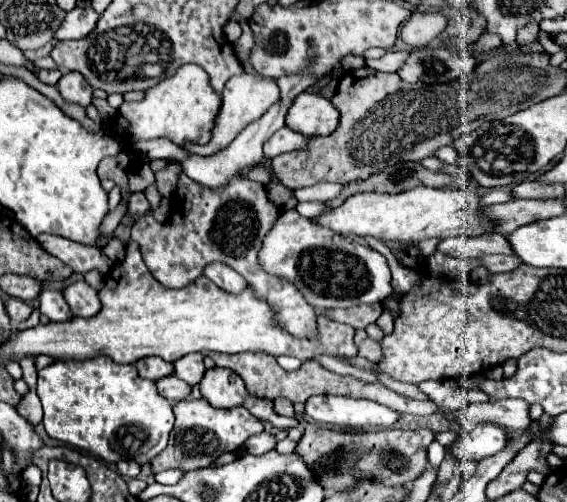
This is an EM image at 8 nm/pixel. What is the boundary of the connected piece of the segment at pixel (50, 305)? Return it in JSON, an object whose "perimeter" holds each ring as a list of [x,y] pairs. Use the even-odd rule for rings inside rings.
{"perimeter":[[[43,290],[39,296],[39,312],[49,318],[49,322],[73,320],[71,308],[65,302],[63,290]]]}

